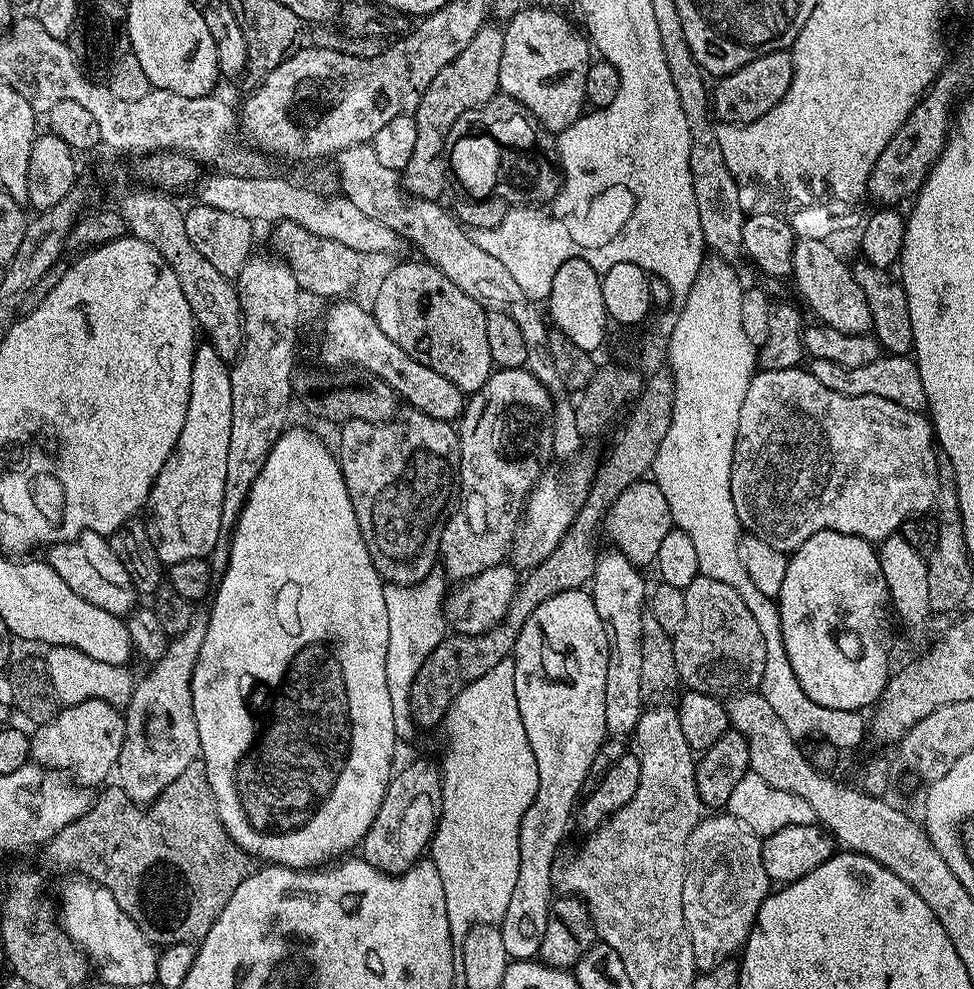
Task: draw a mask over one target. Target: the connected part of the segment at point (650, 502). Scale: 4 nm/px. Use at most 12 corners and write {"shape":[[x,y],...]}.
{"shape":[[643,478],[618,494],[602,532],[630,563],[655,561],[673,527]]}

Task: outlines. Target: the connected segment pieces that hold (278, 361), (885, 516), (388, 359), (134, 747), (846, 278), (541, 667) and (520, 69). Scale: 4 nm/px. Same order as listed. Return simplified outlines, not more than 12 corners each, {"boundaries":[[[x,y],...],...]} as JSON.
{"boundaries":[[[275,254],[234,278],[222,526],[286,431],[302,290]],[[753,375],[730,490],[791,554],[933,511],[931,419]],[[367,307],[324,316],[320,352],[389,384],[409,409],[459,421],[466,393],[390,342]],[[193,615],[135,681],[114,769],[135,804],[200,756],[192,671],[208,618]],[[797,239],[792,275],[819,323],[872,332],[866,294],[831,243]],[[591,595],[526,618],[514,689],[538,762],[499,930],[539,953],[556,855],[608,736]],[[564,16],[503,25],[500,92],[552,134],[585,111],[590,44]]]}

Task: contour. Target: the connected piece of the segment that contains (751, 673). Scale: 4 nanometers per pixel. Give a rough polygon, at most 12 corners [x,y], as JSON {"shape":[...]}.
{"shape":[[701,575],[672,636],[679,683],[759,689],[766,642],[738,590]]}

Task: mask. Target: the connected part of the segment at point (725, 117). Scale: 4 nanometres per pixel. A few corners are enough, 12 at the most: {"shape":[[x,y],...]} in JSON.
{"shape":[[791,51],[771,52],[723,77],[710,108],[753,124],[790,90]]}

